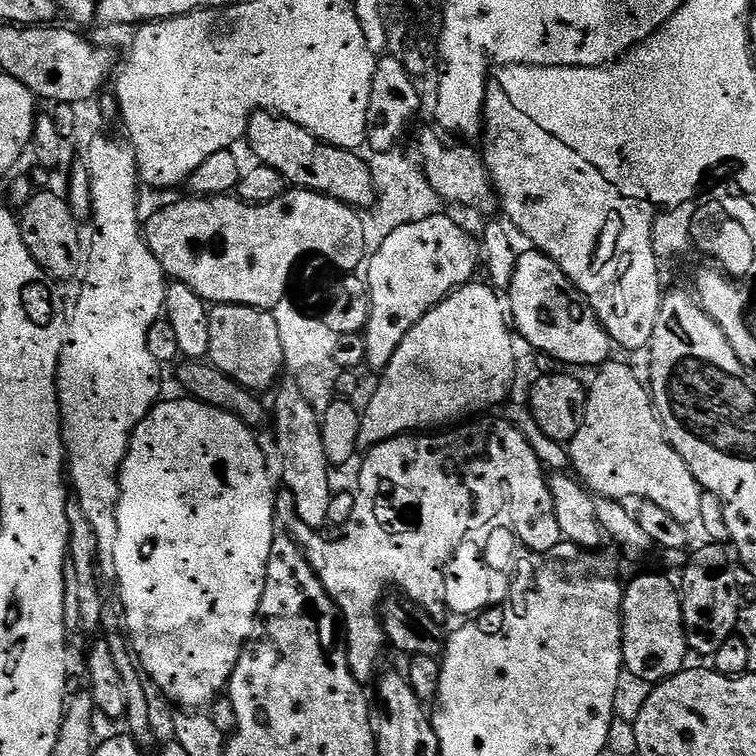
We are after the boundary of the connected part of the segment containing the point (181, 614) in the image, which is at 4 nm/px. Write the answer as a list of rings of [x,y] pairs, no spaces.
[[[183,398],[180,400],[165,400],[157,403],[156,407],[149,412],[146,419],[132,431],[132,440],[128,444],[128,453],[124,455],[124,464],[120,467],[120,497],[118,498],[118,506],[116,507],[116,517],[118,518],[118,542],[114,546],[114,566],[116,571],[114,579],[120,587],[120,600],[118,599],[119,607],[122,609],[122,624],[126,629],[126,639],[134,653],[135,659],[138,661],[139,667],[142,669],[143,675],[149,681],[151,679],[156,683],[156,688],[168,700],[173,700],[176,704],[181,704],[181,709],[184,710],[204,710],[211,705],[212,701],[217,696],[221,695],[228,687],[228,679],[232,676],[234,666],[238,662],[238,658],[242,654],[244,644],[250,637],[252,631],[256,629],[256,615],[258,614],[258,606],[262,602],[262,590],[266,586],[266,566],[270,558],[270,546],[272,539],[278,534],[278,525],[276,523],[275,514],[275,491],[272,486],[272,476],[268,473],[268,464],[264,461],[264,452],[260,449],[260,444],[256,441],[256,436],[249,425],[244,424],[237,418],[233,412],[227,412],[221,408],[215,408],[209,404],[203,404],[200,400],[191,398]]]

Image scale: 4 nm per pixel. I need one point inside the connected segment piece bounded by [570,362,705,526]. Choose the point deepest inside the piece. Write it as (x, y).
(621, 452)

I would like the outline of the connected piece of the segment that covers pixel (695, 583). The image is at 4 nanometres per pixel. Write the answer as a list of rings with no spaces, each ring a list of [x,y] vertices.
[[[705,545],[689,560],[678,591],[689,649],[695,655],[698,653],[704,658],[710,658],[717,652],[719,646],[737,631],[742,601],[740,601],[740,584],[730,558],[723,549],[724,546]]]

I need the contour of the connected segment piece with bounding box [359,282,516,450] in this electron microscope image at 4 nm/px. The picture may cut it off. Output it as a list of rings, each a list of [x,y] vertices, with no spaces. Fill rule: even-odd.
[[[484,282],[476,283],[463,284],[461,288],[451,292],[409,330],[406,338],[402,338],[398,350],[394,350],[394,358],[390,358],[390,362],[382,369],[377,393],[370,404],[362,409],[359,440],[361,449],[370,449],[384,440],[412,434],[417,430],[435,429],[432,428],[435,424],[448,426],[453,422],[487,413],[484,412],[487,408],[500,403],[503,405],[509,399],[508,391],[516,380],[516,348],[512,345],[514,332],[506,315],[505,301],[496,297],[499,296],[497,289]]]

